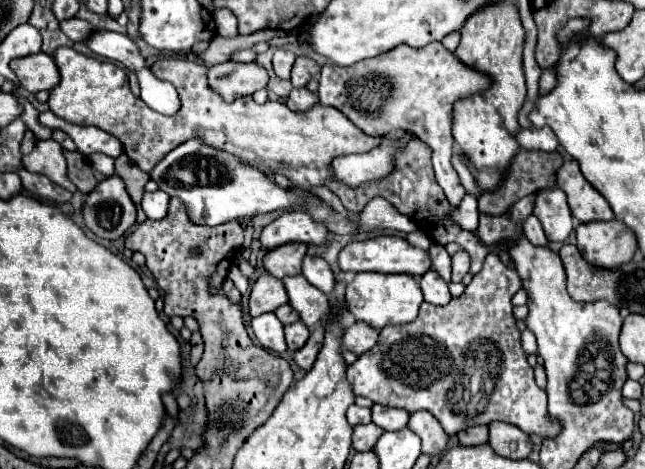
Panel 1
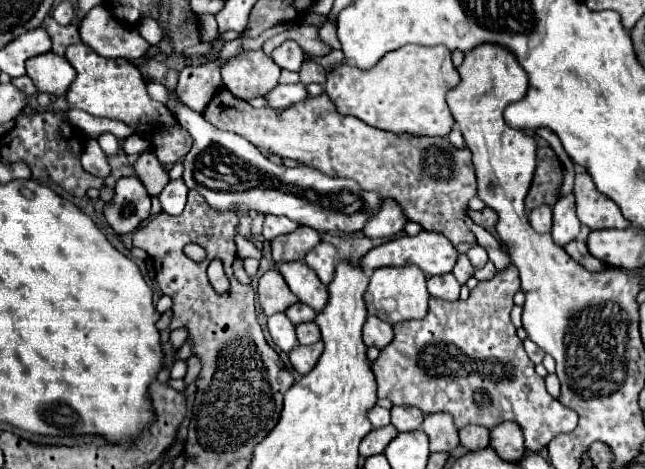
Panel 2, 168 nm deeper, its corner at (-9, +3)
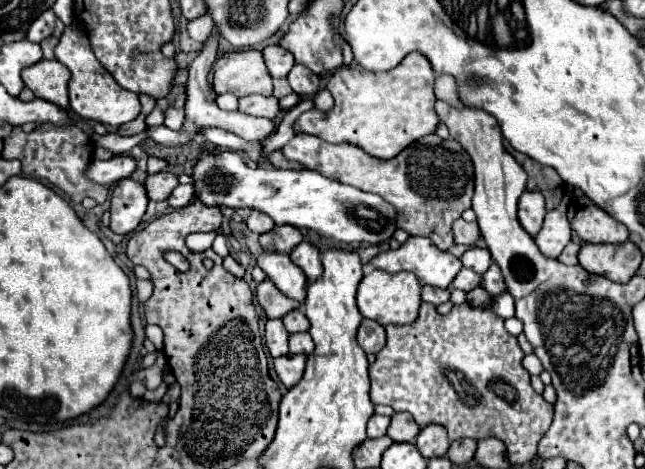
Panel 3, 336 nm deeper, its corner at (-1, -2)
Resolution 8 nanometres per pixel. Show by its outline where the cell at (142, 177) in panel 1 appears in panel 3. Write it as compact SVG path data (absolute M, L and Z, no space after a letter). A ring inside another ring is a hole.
M160 172L160 174L148 176L148 180L146 180L144 186L148 190L148 198L160 202L160 200L166 200L178 184L180 182L178 182L176 174L172 174L172 172Z

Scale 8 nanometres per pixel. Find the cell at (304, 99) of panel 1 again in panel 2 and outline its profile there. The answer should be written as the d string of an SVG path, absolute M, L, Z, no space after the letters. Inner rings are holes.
M296 83L296 85L278 85L274 87L274 91L270 91L266 95L268 99L268 105L272 109L286 109L290 105L296 105L300 101L304 101L308 97L308 91L302 83Z

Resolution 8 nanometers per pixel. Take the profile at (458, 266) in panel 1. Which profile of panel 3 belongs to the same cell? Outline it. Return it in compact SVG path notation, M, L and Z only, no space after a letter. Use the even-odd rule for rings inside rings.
M474 246L474 248L470 248L470 250L464 252L462 264L466 268L478 272L478 274L484 274L490 268L490 264L492 264L492 256L490 256L490 252L486 248L476 248Z

